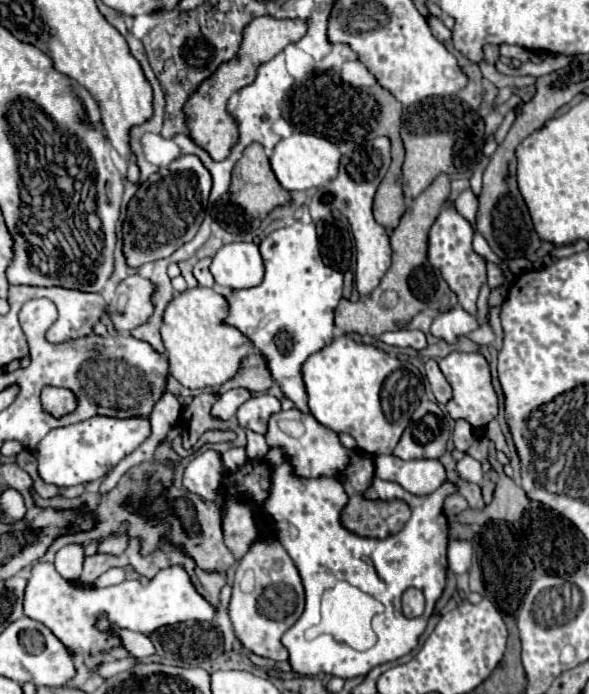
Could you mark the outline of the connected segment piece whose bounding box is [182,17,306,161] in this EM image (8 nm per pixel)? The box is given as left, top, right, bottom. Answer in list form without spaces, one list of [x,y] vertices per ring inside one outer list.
[[[274,17],[252,19],[250,25],[246,25],[246,31],[242,31],[242,47],[238,49],[238,55],[234,59],[222,63],[222,67],[218,67],[218,71],[214,71],[214,75],[210,75],[210,79],[204,79],[200,83],[198,91],[194,91],[194,95],[190,95],[190,99],[186,101],[186,107],[182,107],[182,113],[186,115],[186,127],[190,131],[190,139],[194,139],[194,143],[198,147],[202,147],[214,161],[226,159],[232,143],[238,139],[236,123],[226,111],[228,97],[232,93],[236,93],[238,89],[242,89],[244,85],[252,83],[258,65],[270,61],[286,45],[298,41],[304,33],[306,33],[304,21],[274,19]]]

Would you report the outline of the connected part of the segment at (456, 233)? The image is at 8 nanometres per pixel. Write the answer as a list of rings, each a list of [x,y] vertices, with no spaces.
[[[446,201],[438,213],[438,219],[430,227],[428,233],[428,261],[432,267],[440,269],[448,287],[458,295],[458,303],[470,315],[476,315],[476,301],[480,287],[486,283],[486,259],[478,255],[472,247],[474,227],[468,219],[464,219],[458,211],[454,201]]]

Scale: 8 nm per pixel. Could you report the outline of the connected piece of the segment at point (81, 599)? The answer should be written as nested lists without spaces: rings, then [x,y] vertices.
[[[38,561],[32,565],[30,579],[24,593],[24,615],[30,619],[36,619],[44,623],[74,655],[78,653],[90,653],[96,649],[110,649],[114,645],[120,645],[120,641],[108,633],[100,633],[94,623],[96,615],[106,613],[112,625],[140,631],[144,635],[152,633],[154,629],[162,625],[174,625],[182,621],[212,621],[214,619],[214,607],[198,595],[194,585],[190,583],[190,577],[182,565],[166,567],[156,573],[154,579],[150,579],[148,585],[142,585],[140,581],[122,581],[114,587],[80,587],[74,585],[58,575],[52,563]]]

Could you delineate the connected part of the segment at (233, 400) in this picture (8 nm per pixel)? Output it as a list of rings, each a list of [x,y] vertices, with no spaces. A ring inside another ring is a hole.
[[[230,389],[224,395],[220,395],[220,399],[212,405],[210,415],[214,419],[220,421],[230,421],[236,417],[236,411],[242,403],[246,403],[250,399],[250,391],[248,389]]]

